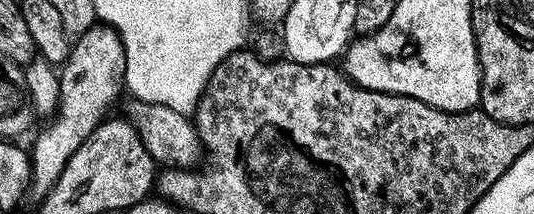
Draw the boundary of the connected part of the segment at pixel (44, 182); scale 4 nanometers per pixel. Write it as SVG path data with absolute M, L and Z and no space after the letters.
M98 25L87 29L72 44L68 59L59 71L61 101L50 127L37 135L31 148L32 194L44 197L59 181L71 153L91 137L91 133L110 114L109 106L120 97L125 85L125 46L111 27Z

